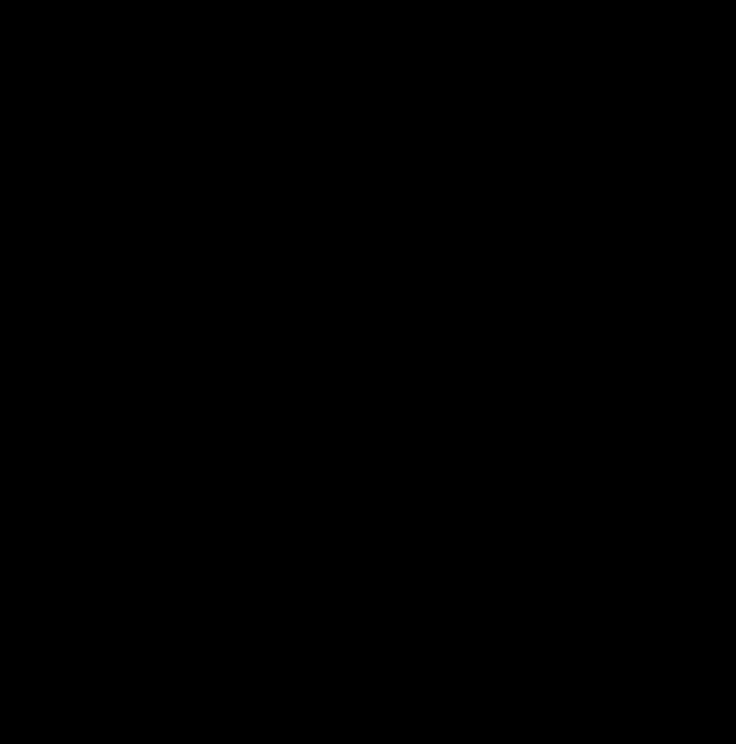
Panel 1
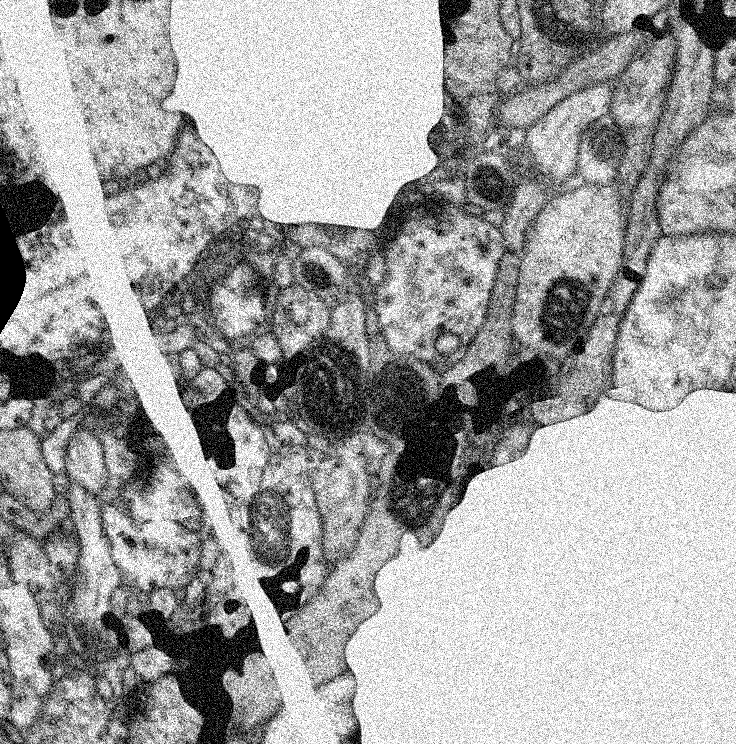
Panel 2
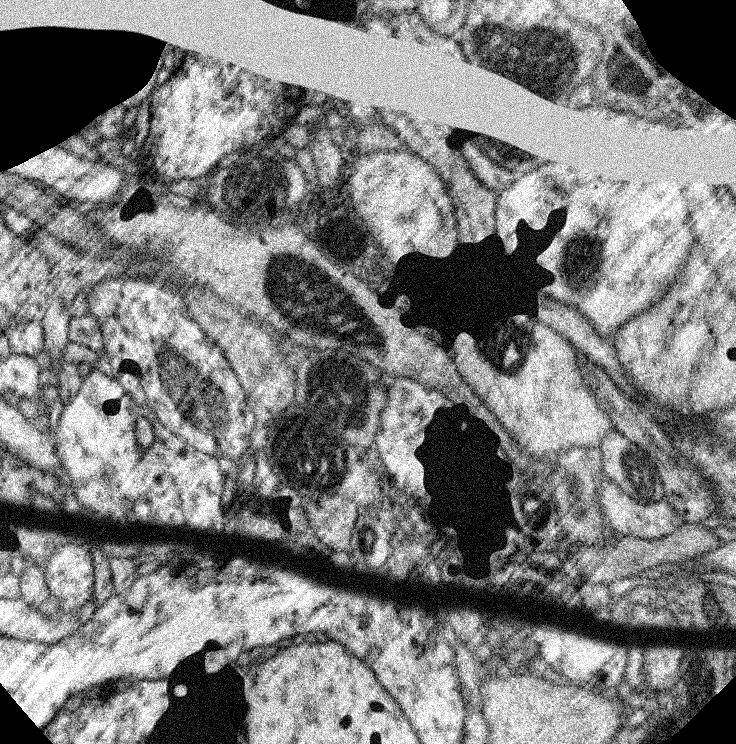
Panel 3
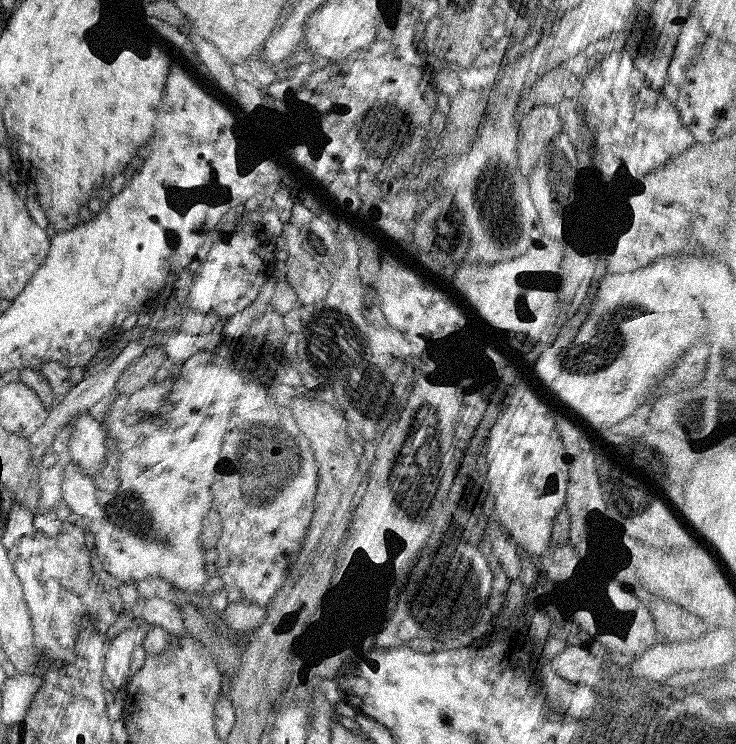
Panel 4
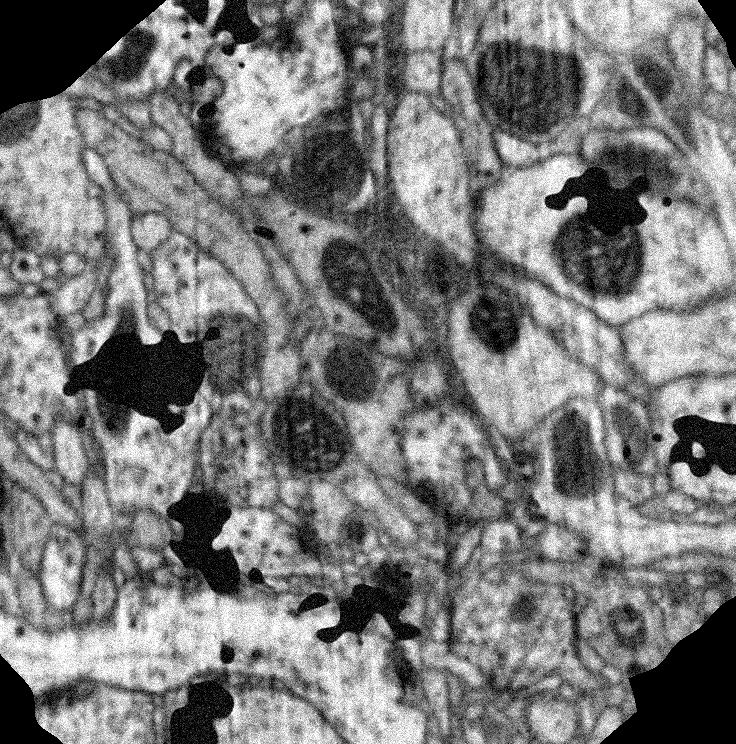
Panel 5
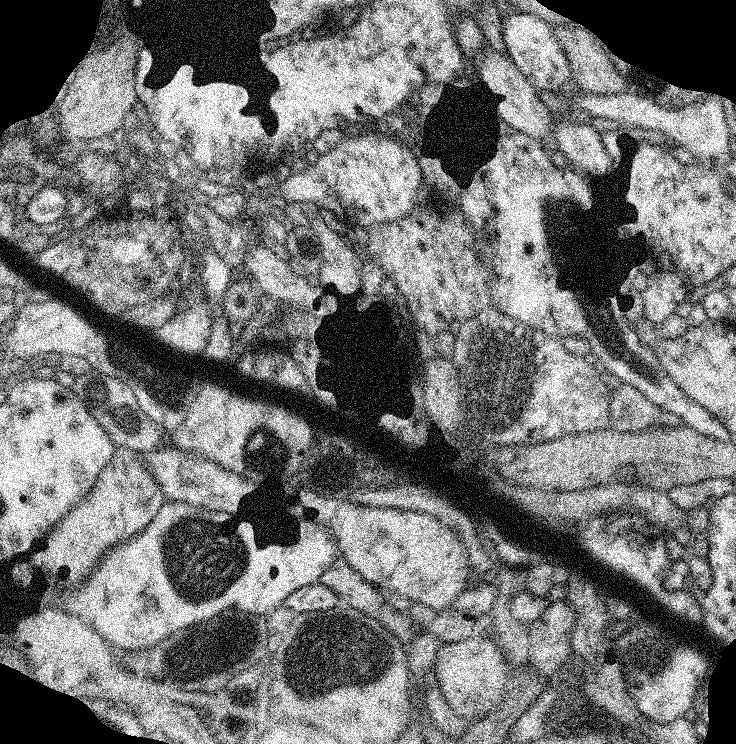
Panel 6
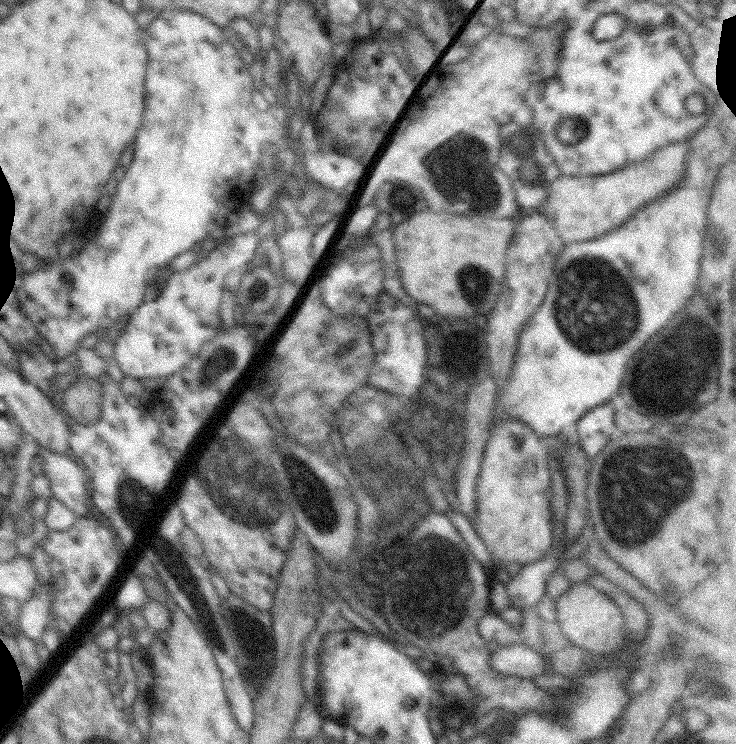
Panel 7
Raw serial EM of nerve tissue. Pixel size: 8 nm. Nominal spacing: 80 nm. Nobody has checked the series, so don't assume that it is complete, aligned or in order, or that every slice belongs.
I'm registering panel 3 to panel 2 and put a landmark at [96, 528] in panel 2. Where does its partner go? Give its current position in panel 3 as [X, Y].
[43, 491]

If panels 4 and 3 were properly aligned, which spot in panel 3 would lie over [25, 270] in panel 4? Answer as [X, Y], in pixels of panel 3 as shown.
[160, 686]

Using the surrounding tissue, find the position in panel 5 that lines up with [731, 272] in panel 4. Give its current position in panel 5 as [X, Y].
[725, 240]

